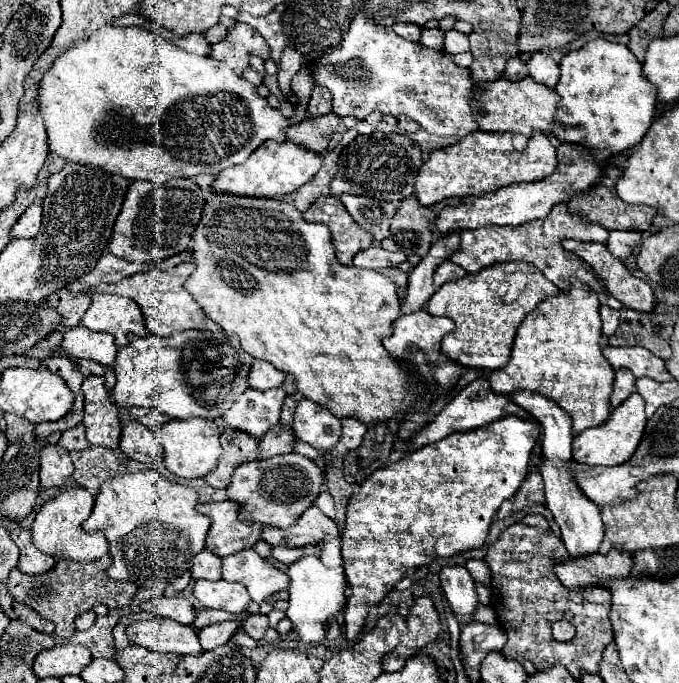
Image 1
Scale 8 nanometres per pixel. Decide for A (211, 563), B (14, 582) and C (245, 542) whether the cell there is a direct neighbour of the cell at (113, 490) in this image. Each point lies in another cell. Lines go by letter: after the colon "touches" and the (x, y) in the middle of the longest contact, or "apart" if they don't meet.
A: touches (193, 559)
B: touches (117, 579)
C: touches (209, 525)

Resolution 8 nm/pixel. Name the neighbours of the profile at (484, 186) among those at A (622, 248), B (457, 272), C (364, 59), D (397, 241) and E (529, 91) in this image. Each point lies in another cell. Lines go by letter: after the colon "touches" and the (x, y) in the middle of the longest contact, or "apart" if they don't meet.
A: apart
B: apart
C: touches (468, 134)
D: touches (420, 202)
E: touches (511, 136)

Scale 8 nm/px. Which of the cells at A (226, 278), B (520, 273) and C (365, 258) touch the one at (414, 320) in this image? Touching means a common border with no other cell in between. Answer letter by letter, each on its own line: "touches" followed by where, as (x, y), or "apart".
A: touches (388, 336)
B: touches (445, 334)
C: apart

